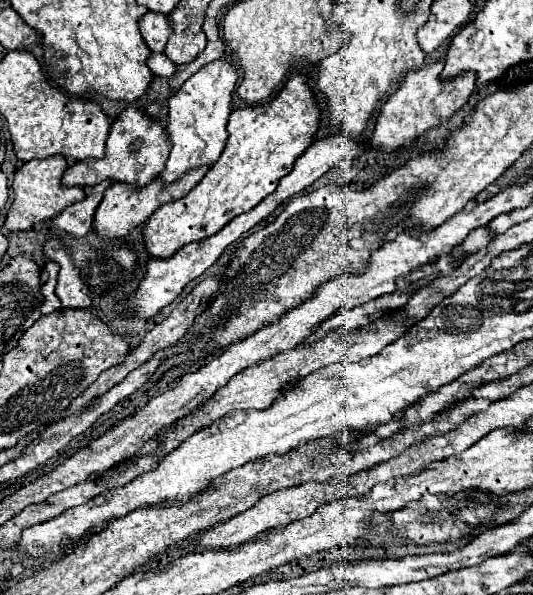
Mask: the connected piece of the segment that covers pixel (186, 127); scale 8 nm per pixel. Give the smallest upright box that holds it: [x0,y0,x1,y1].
[160,58,240,182]

